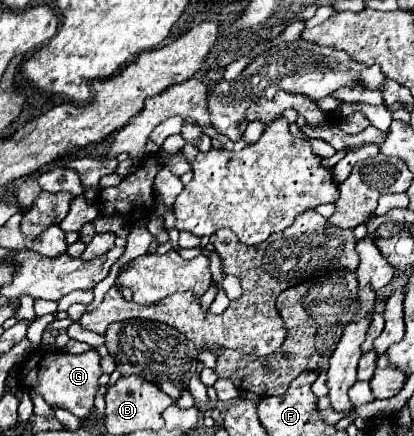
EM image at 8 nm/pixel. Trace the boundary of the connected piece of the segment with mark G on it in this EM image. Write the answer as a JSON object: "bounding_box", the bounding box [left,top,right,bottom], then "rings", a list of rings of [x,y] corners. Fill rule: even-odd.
{"bounding_box":[19,349,103,419],"rings":[[[35,349],[25,359],[27,359],[25,367],[19,371],[21,387],[41,393],[51,407],[63,407],[81,419],[85,419],[91,413],[93,399],[99,389],[99,377],[103,375],[99,365],[99,355],[95,349],[89,349],[87,353],[81,355]],[[43,363],[51,363],[51,365],[43,365]]]}

